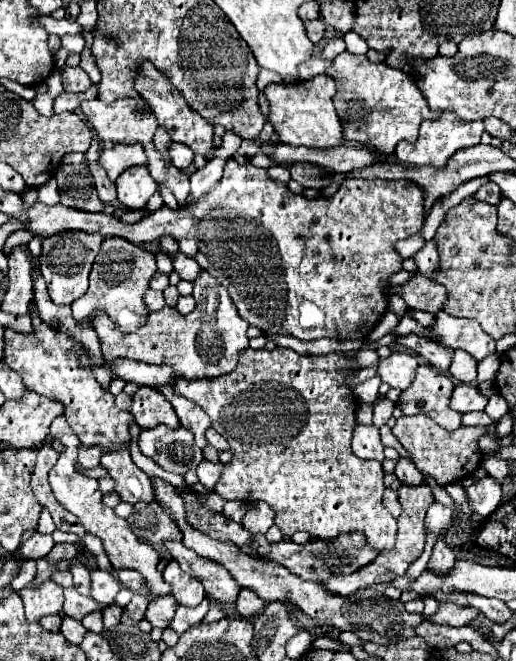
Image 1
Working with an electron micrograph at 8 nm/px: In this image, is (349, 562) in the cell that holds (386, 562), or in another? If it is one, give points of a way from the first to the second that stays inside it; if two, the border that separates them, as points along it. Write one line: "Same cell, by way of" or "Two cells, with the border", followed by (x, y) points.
Two cells, with the border (323, 583), (323, 581), (328, 580), (333, 575), (349, 575), (349, 573), (358, 572), (359, 569), (372, 564), (379, 556), (379, 551)

